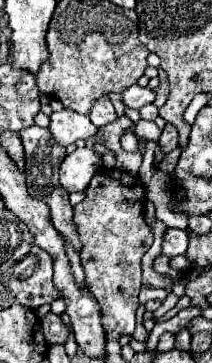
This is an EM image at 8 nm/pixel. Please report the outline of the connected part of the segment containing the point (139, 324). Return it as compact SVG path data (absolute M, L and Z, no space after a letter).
M139 306L136 310L136 329L133 333L133 338L140 342L144 342L148 338L147 331L143 325L143 312L145 312L145 308Z

